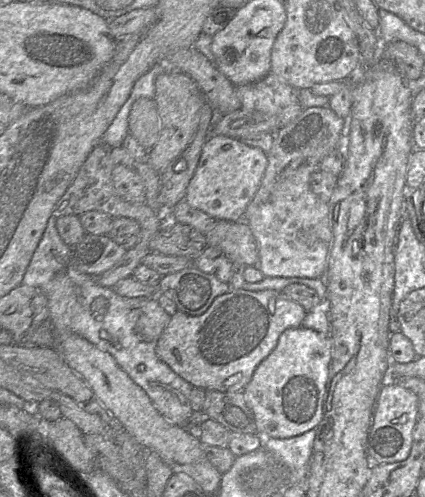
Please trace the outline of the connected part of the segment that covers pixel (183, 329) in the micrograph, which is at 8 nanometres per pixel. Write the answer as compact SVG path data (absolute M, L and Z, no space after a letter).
M231 289L215 298L201 315L190 316L181 311L172 315L156 341L156 354L193 387L221 392L242 392L257 366L275 349L281 334L287 329L300 327L307 313L306 309L288 299L281 291Z

